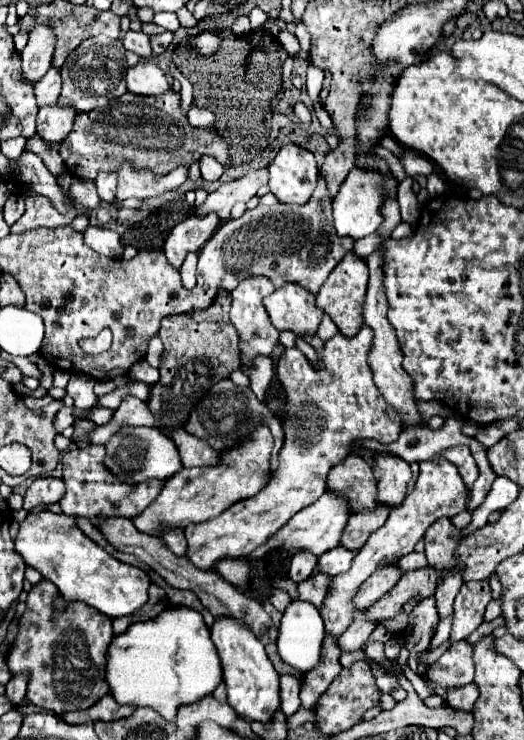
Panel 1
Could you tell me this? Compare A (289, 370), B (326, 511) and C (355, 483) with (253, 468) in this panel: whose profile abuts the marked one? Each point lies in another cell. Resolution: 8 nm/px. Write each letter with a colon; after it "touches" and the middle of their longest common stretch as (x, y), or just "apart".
A: touches (227, 508)
B: apart
C: apart

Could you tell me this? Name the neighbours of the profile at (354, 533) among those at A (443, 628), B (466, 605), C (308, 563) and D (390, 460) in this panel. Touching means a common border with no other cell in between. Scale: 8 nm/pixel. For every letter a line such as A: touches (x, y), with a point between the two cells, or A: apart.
A: apart
B: apart
C: apart
D: touches (384, 504)

